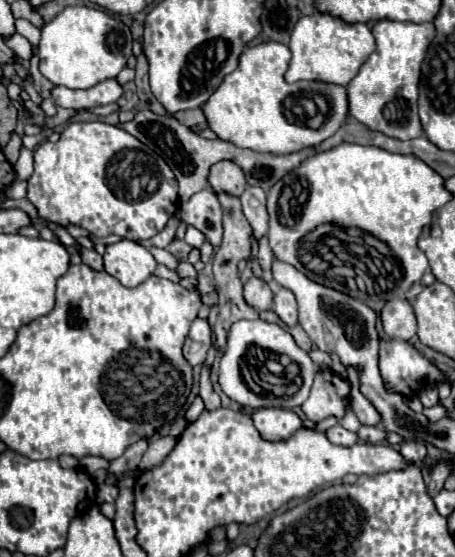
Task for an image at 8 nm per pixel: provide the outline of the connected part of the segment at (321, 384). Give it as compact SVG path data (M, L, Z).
M318 370L310 396L302 404L304 414L312 422L320 422L328 416L336 416L338 420L344 416L344 408L350 402L350 382L338 378L330 370Z

